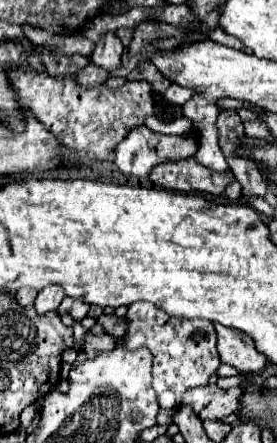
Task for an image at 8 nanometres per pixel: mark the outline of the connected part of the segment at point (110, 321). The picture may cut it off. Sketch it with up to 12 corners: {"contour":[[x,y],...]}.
{"contour":[[100,315],[96,323],[104,333],[122,339],[126,321],[116,315]]}

